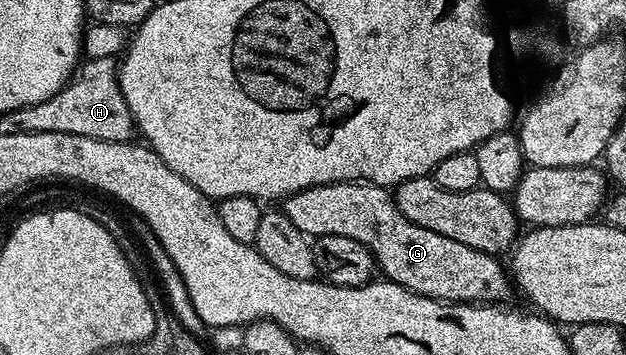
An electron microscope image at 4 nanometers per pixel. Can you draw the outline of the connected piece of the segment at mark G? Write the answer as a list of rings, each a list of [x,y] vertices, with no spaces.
[[[325,183],[309,187],[284,200],[286,216],[307,237],[335,235],[360,241],[374,255],[379,272],[391,283],[398,283],[409,291],[442,303],[501,304],[512,292],[512,279],[507,268],[498,264],[493,255],[468,249],[460,241],[440,237],[432,229],[412,225],[396,205],[387,188],[374,183]]]

